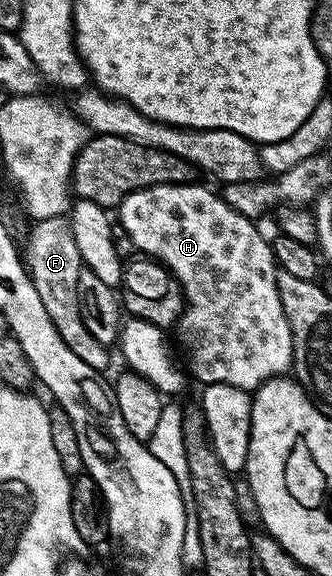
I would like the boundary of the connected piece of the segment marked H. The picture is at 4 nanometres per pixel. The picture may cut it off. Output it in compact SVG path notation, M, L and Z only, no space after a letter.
M190 183L188 185L156 185L155 187L147 187L146 189L140 189L139 191L135 191L131 195L127 195L121 201L119 206L119 214L121 213L121 217L119 217L119 223L123 227L127 227L127 235L131 235L131 239L133 240L134 250L140 251L146 257L152 257L161 262L162 265L165 266L166 269L169 270L170 273L173 274L174 277L177 278L177 281L181 284L181 289L185 293L185 309L181 313L181 319L177 322L175 326L175 332L181 336L181 345L185 348L185 357L189 360L189 369L188 372L191 374L193 372L193 377L197 381L201 381L200 384L202 386L206 385L230 385L231 387L239 387L240 389L246 391L256 391L257 388L262 385L265 381L270 381L272 377L279 377L285 374L288 374L290 370L293 368L293 344L291 343L291 327L287 323L287 315L283 311L283 303L279 299L279 287L277 286L277 275L279 272L279 266L276 261L273 259L273 247L272 244L267 240L265 241L265 237L260 233L259 230L256 229L254 222L250 220L248 217L244 217L243 215L239 215L239 211L235 211L231 207L227 207L227 203L225 200L221 198L220 192L214 191L213 193L209 189L204 189L201 186L201 183Z

